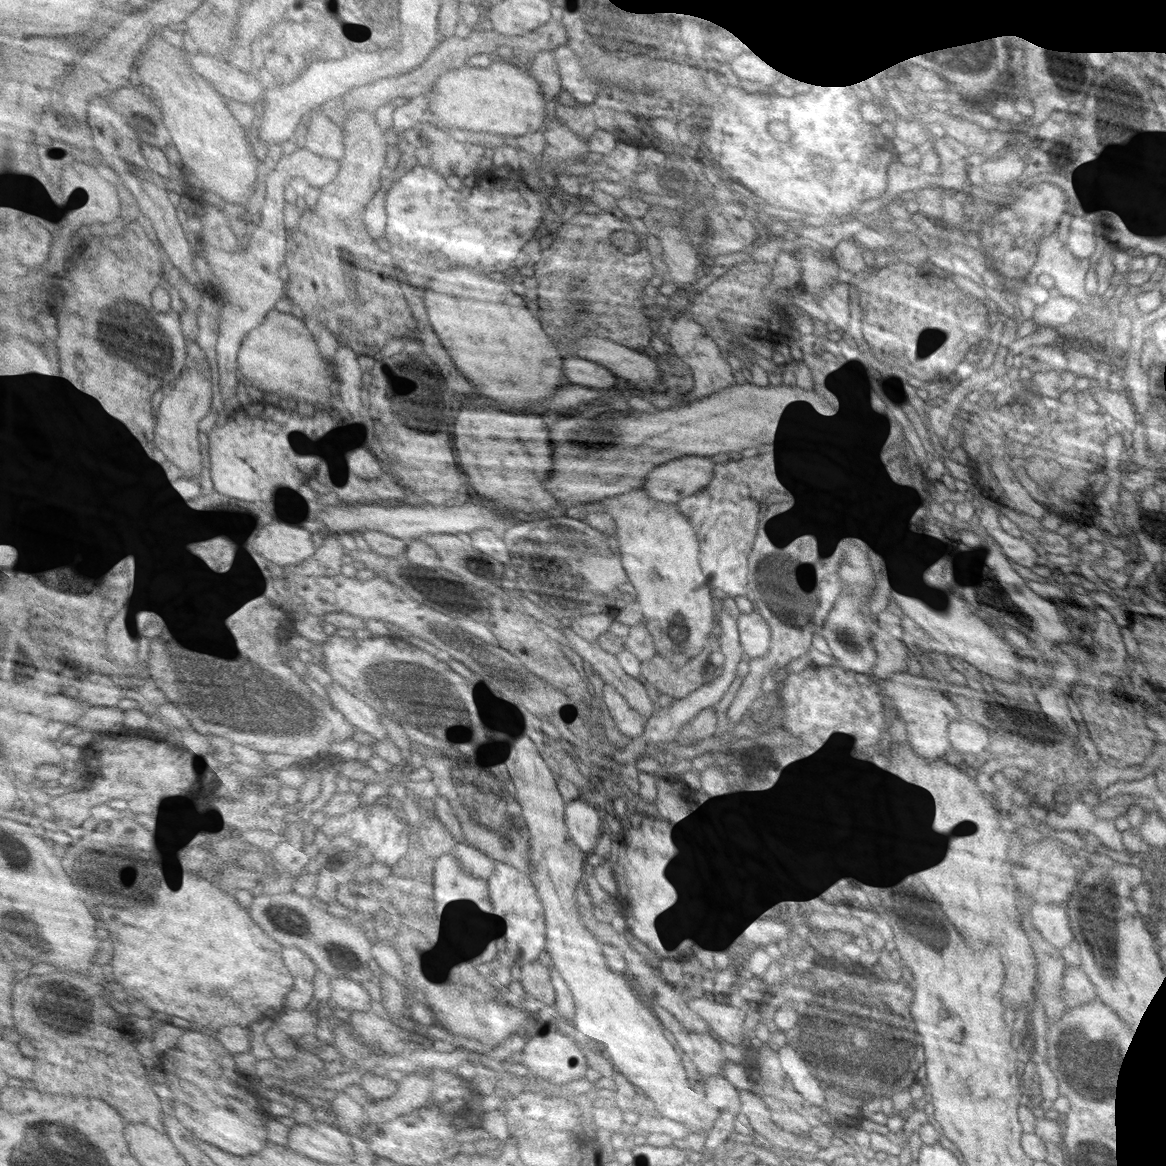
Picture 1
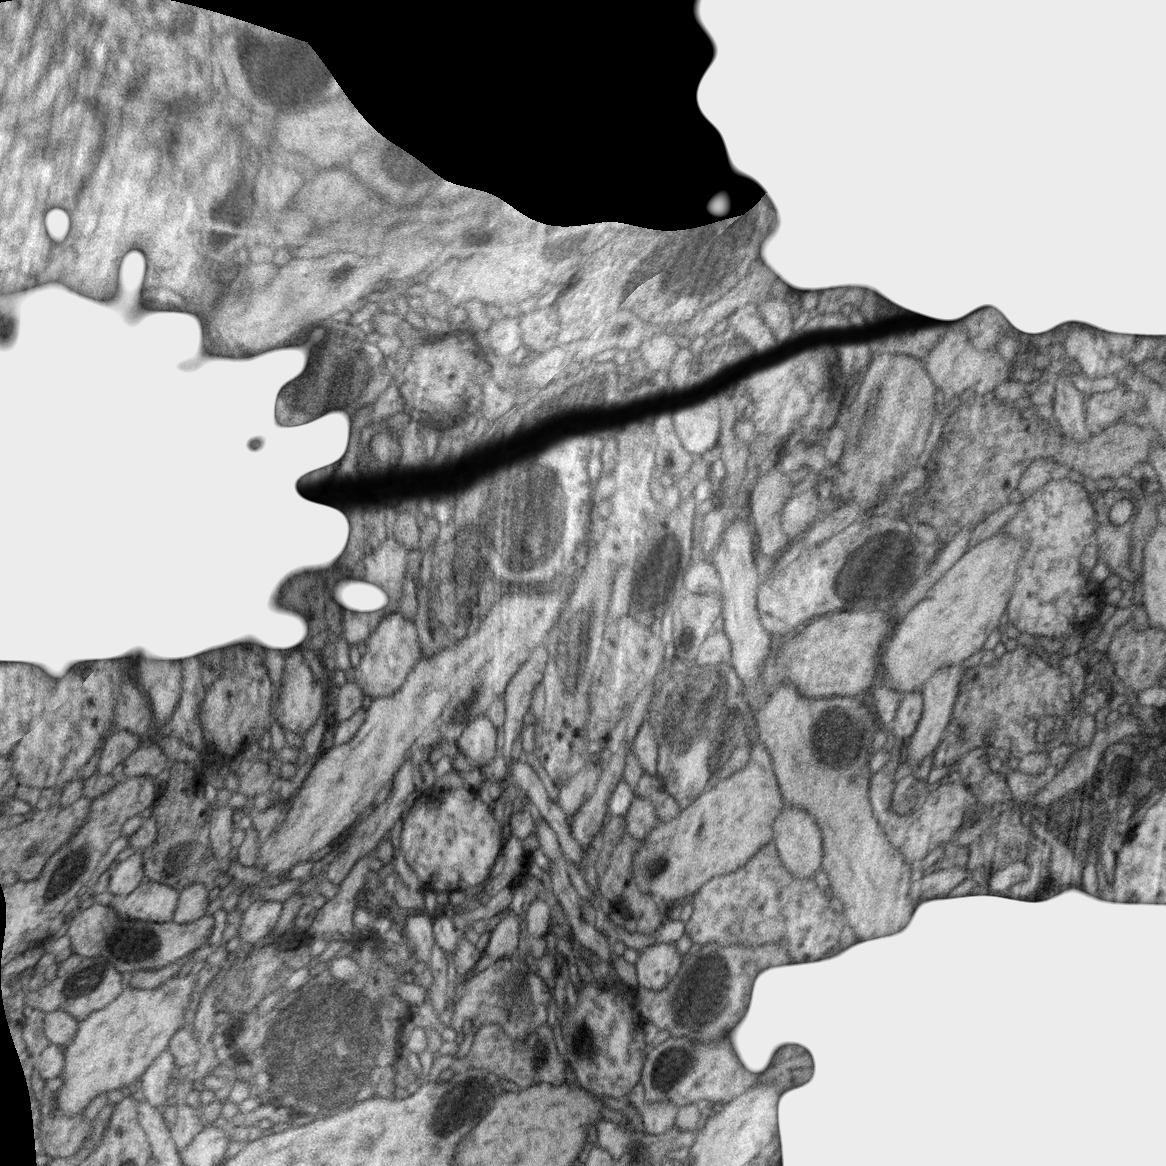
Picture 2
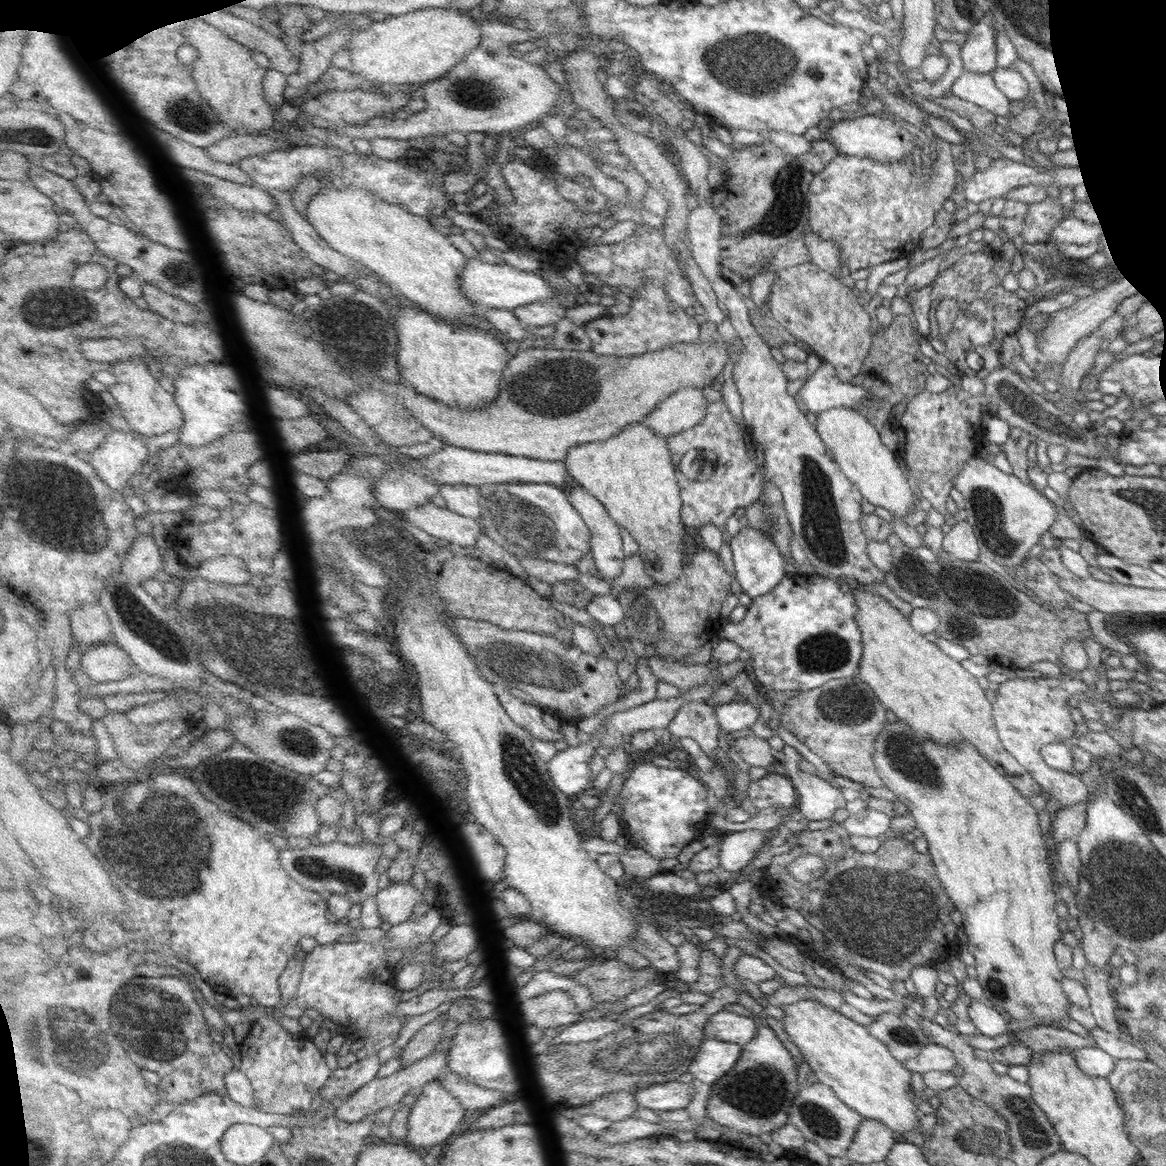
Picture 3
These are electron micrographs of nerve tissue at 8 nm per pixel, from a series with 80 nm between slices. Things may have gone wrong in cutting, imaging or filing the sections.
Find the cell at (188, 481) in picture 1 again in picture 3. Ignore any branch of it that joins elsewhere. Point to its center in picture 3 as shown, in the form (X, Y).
(120, 458)

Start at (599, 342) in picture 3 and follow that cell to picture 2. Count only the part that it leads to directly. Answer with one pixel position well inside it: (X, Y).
(915, 835)

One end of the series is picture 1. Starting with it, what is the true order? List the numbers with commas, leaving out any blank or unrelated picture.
1, 2, 3

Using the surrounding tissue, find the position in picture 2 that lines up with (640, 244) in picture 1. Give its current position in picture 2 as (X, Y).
(1048, 745)

